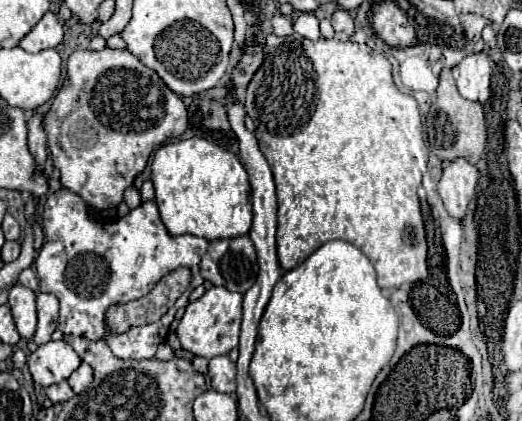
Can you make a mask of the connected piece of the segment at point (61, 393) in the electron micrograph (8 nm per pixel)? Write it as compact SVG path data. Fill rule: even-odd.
M60 382L60 384L54 384L54 386L48 386L46 388L46 398L52 402L52 404L62 404L62 402L68 402L70 398L74 398L74 392L72 388L68 386L68 382Z

